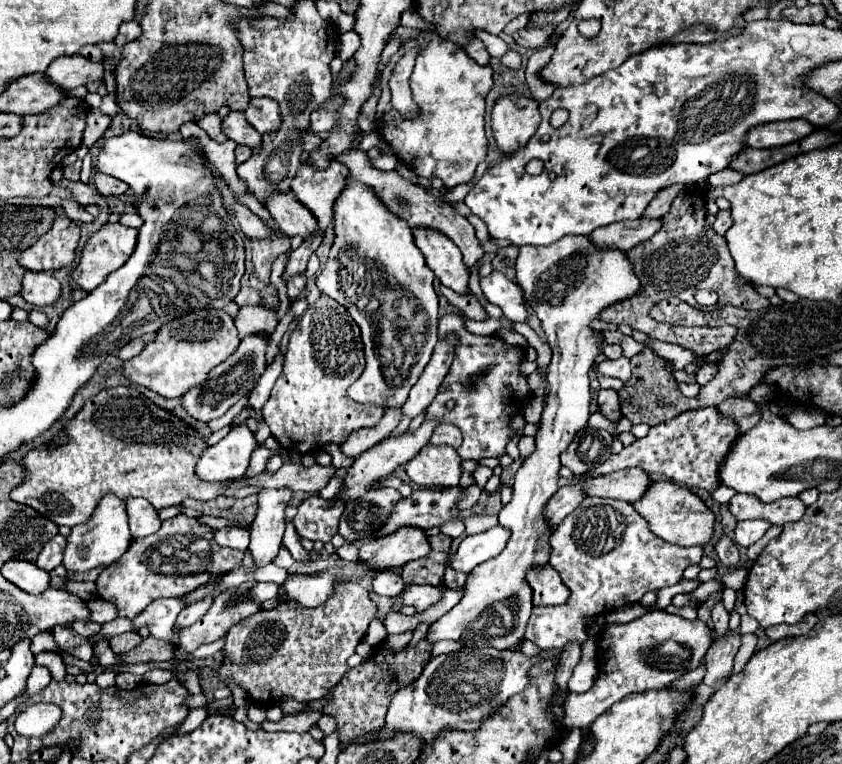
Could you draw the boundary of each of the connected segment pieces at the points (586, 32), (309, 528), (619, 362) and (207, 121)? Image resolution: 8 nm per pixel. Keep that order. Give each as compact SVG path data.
M589 19L581 21L578 25L578 29L583 36L592 38L600 31L600 22L596 19Z
M318 494L308 496L298 506L294 526L302 538L330 542L338 532L338 520L344 510L344 500L322 500Z
M620 356L616 360L604 360L604 362L600 362L598 364L598 370L604 376L612 376L612 378L618 378L622 382L628 382L630 380L630 362L624 356Z
M214 112L214 114L208 114L208 116L204 116L200 122L198 122L198 126L202 128L202 130L206 130L208 132L208 136L212 138L212 140L218 140L218 142L226 142L228 138L224 136L224 132L220 130L220 116L218 116L218 112Z

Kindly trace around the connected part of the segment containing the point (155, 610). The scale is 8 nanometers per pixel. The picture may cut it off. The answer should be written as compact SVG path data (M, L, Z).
M164 598L164 600L154 600L140 616L134 618L134 626L148 626L150 634L154 638L160 638L170 642L179 648L180 640L176 632L172 632L172 624L176 622L176 616L184 610L186 602L184 598Z

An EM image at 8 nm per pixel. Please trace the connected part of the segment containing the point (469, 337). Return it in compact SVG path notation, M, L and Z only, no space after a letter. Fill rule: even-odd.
M446 314L444 318L440 318L438 336L444 338L450 332L454 332L458 336L458 346L454 350L454 362L450 366L448 376L444 378L444 382L440 386L438 396L428 406L426 420L450 422L462 430L464 442L458 448L458 454L462 460L500 457L502 454L506 454L506 444L510 442L514 432L518 432L522 436L522 428L524 428L522 408L526 408L528 400L532 398L532 394L526 386L526 378L518 374L518 368L526 360L526 354L522 348L508 346L494 336L470 334L464 328L464 318L458 314ZM470 378L476 378L476 380L472 382ZM504 396L508 398L510 406L504 406L506 404L506 402L502 402L502 400L506 400ZM448 400L456 402L456 406L452 410L446 408ZM508 414L514 414L514 416L508 418Z

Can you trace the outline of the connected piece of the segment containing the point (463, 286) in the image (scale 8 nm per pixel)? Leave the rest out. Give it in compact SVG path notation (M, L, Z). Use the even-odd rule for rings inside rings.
M412 228L414 242L422 252L426 266L436 274L436 278L458 294L468 292L468 268L462 262L462 252L458 246L432 228Z

